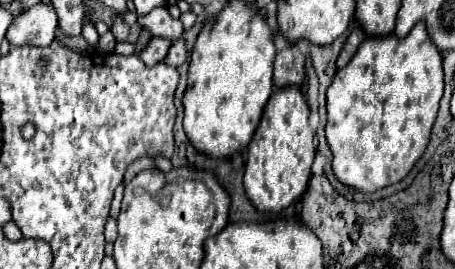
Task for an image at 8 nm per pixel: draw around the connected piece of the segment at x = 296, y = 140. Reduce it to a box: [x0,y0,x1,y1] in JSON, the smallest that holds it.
[244,86,316,212]

